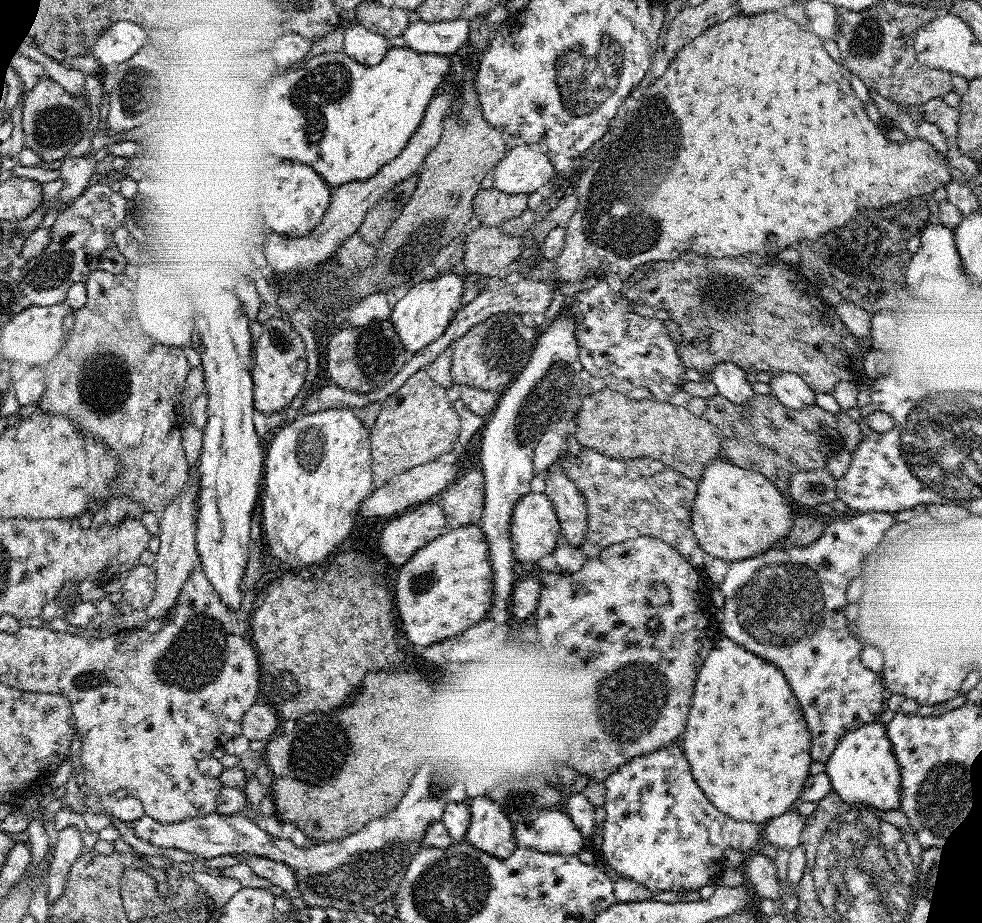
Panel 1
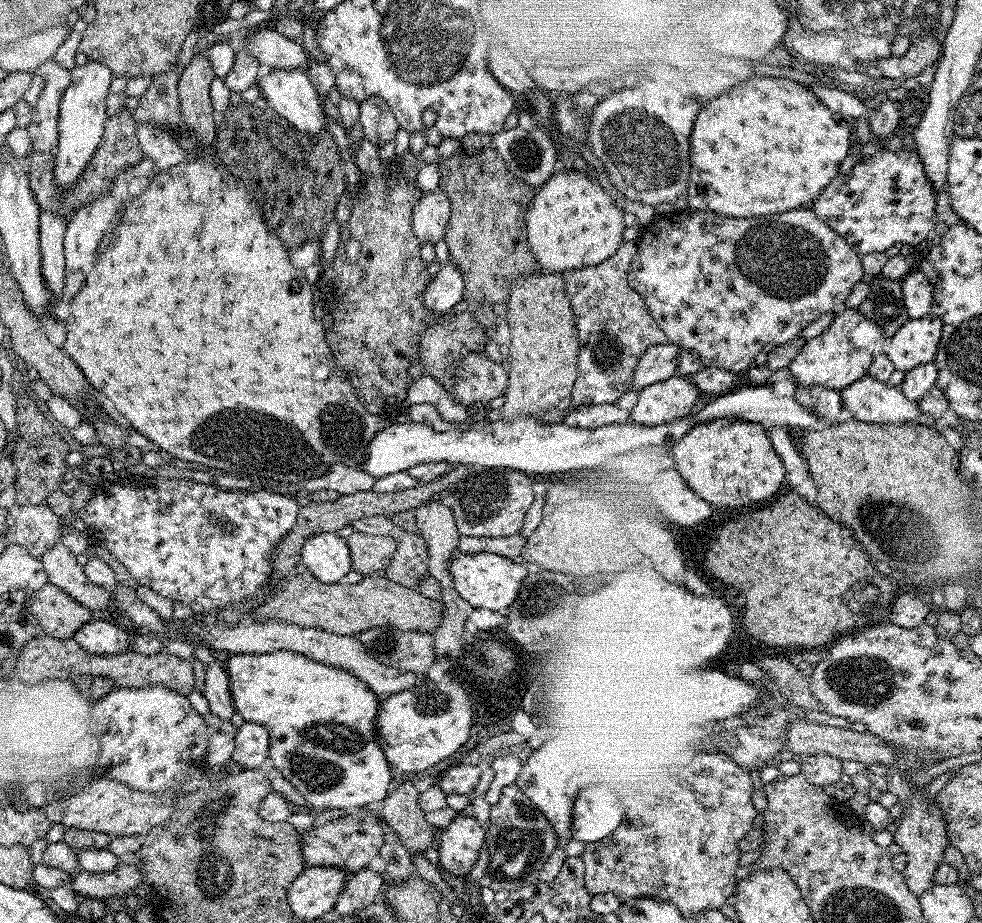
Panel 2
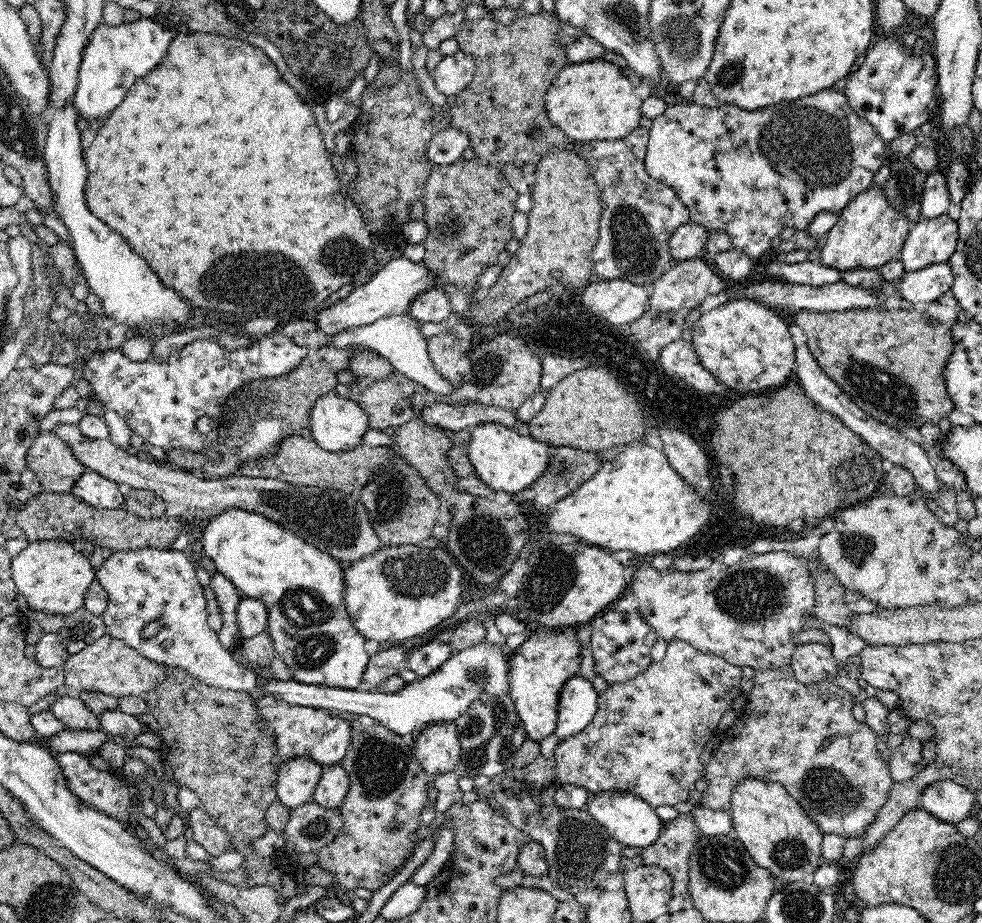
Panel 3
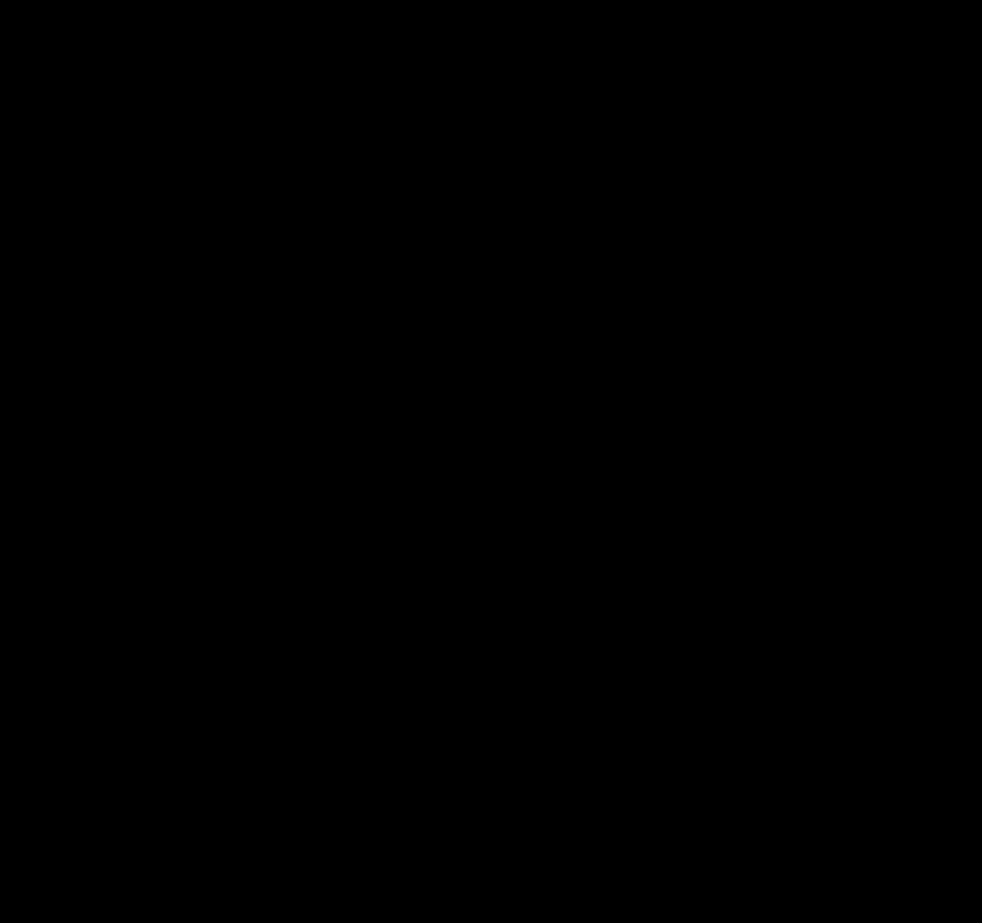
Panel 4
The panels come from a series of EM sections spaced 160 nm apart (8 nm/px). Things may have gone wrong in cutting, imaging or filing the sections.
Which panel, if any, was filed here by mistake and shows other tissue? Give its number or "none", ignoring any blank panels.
none

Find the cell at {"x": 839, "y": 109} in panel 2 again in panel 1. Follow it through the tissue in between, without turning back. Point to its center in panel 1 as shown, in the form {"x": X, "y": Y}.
{"x": 785, "y": 831}

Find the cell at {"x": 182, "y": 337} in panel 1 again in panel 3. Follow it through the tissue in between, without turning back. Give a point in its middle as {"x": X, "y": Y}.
{"x": 578, "y": 703}

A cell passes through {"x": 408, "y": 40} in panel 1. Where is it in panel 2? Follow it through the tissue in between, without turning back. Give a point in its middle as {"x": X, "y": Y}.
{"x": 217, "y": 684}

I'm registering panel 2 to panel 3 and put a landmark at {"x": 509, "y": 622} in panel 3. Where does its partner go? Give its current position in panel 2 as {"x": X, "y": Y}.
{"x": 520, "y": 739}

